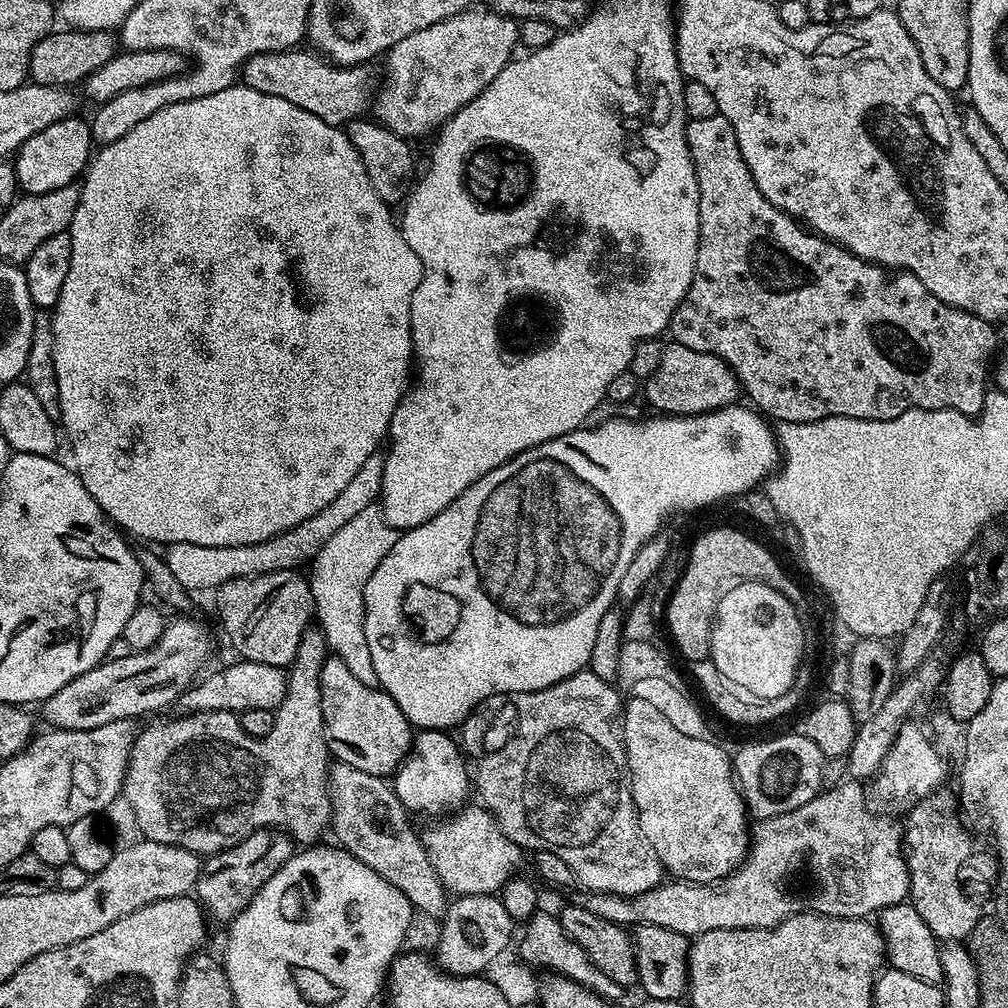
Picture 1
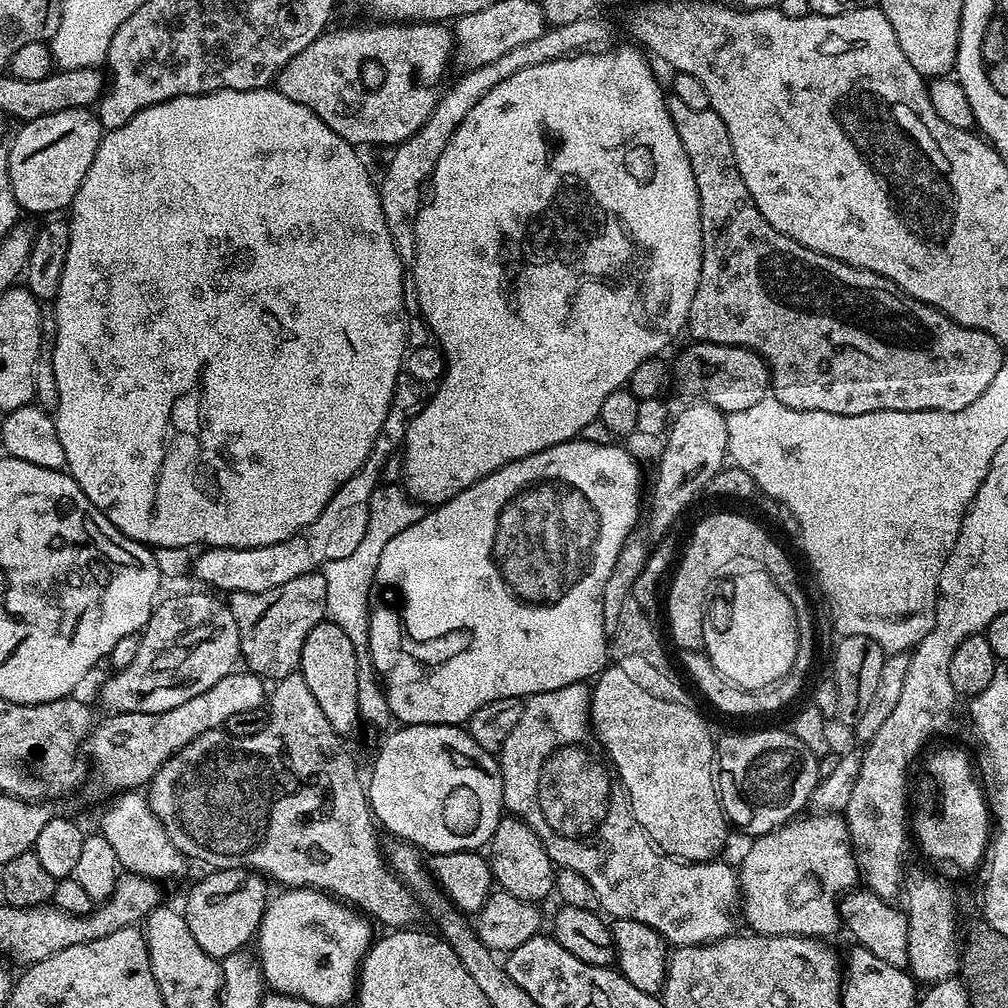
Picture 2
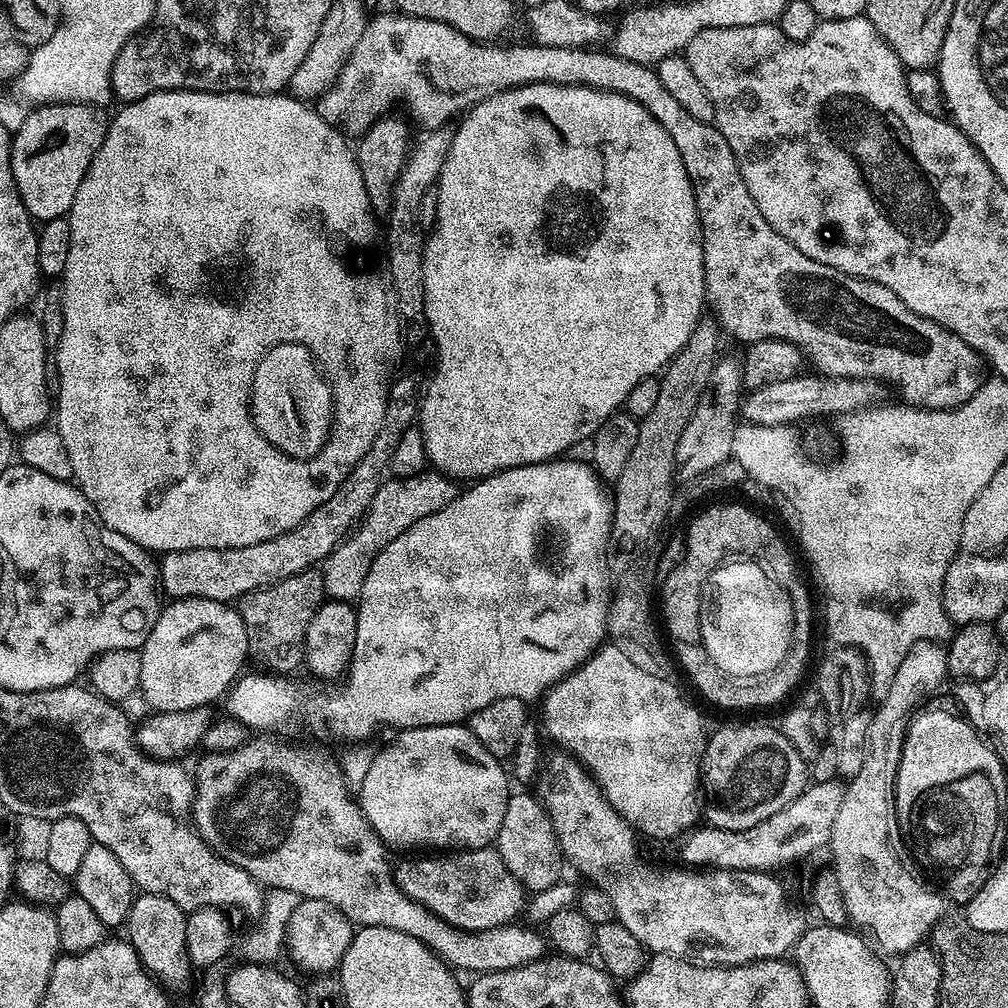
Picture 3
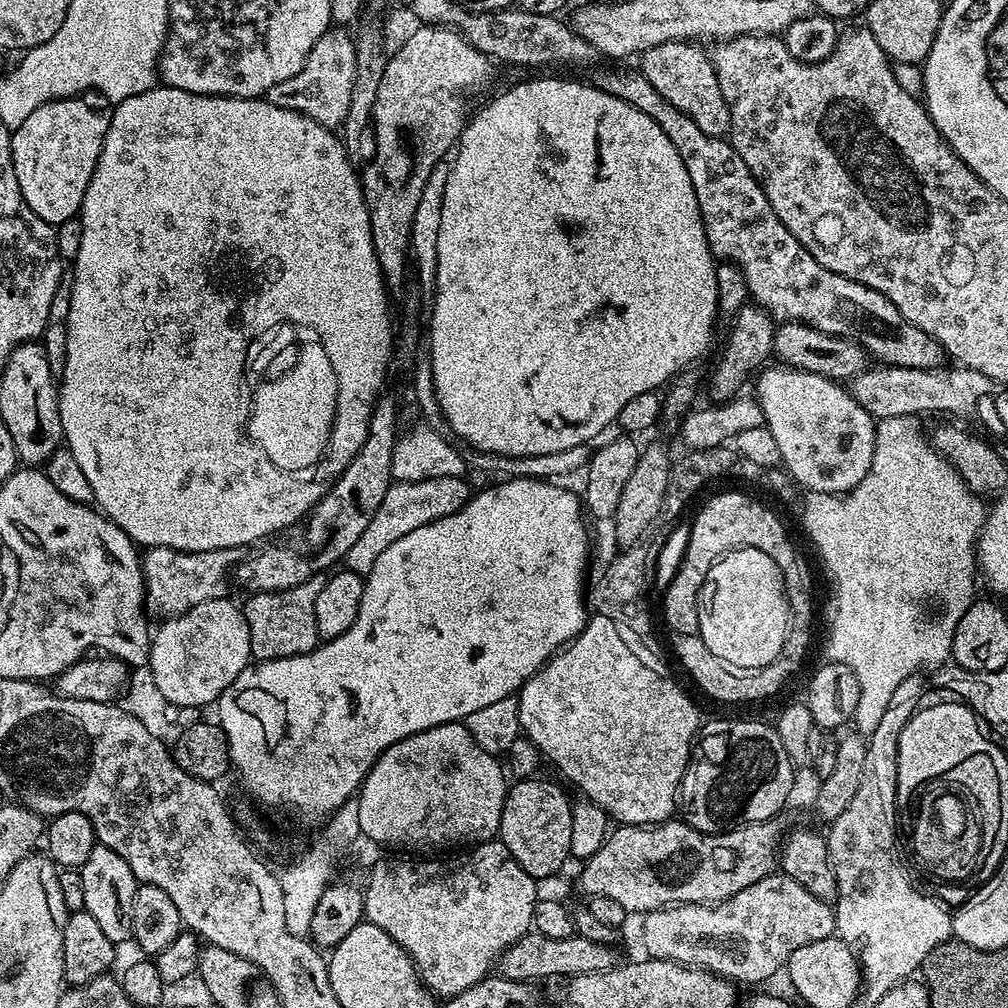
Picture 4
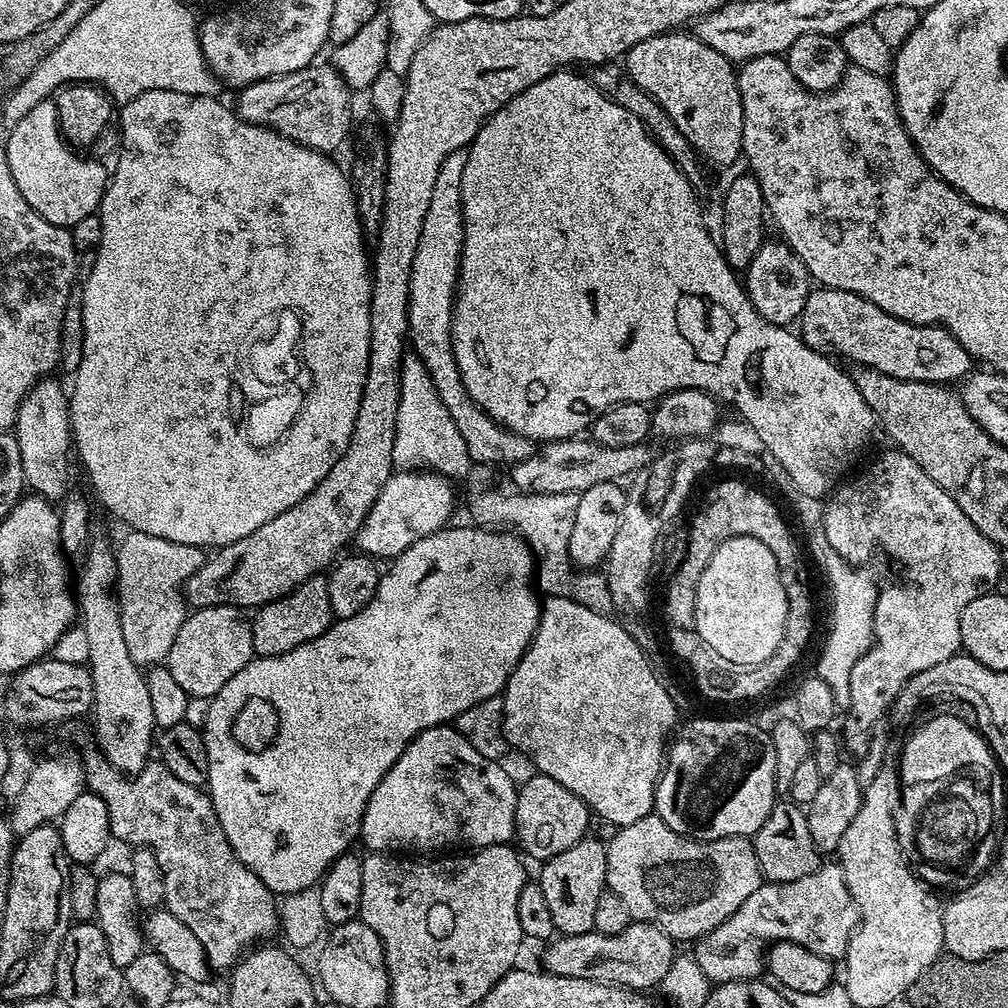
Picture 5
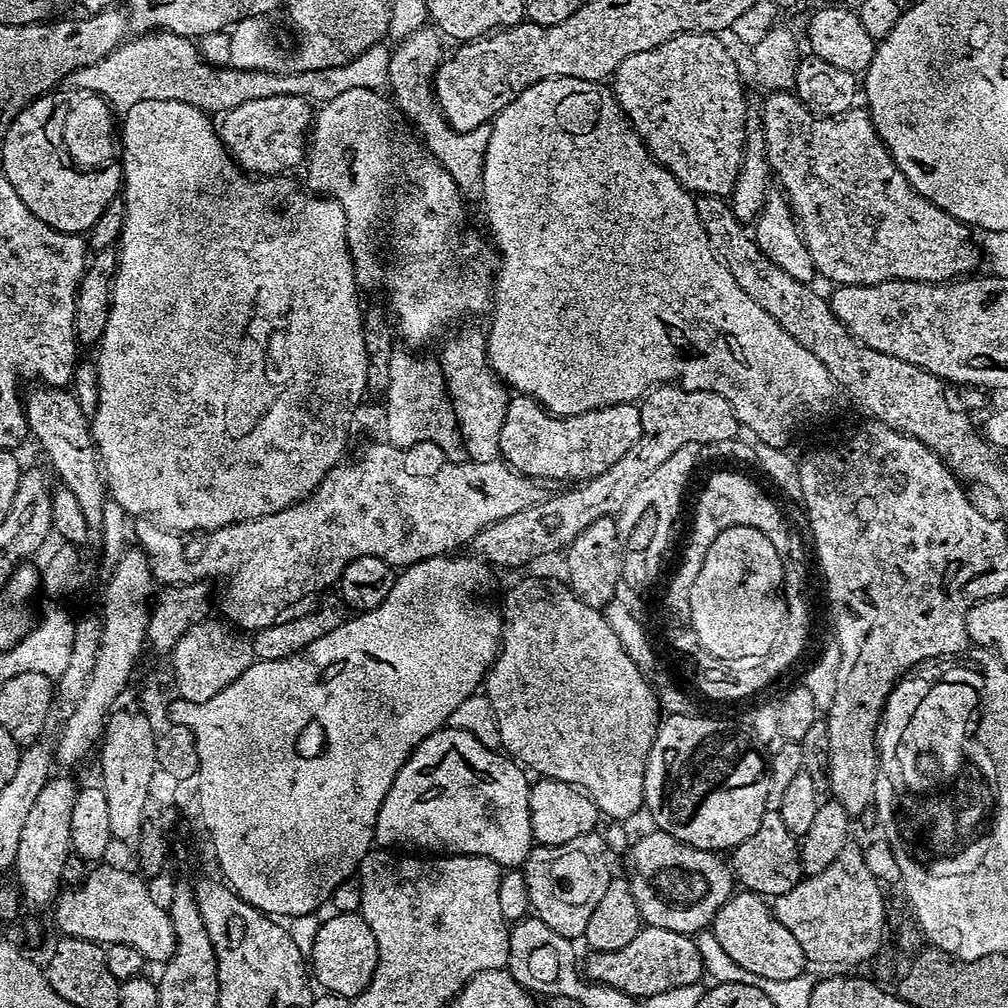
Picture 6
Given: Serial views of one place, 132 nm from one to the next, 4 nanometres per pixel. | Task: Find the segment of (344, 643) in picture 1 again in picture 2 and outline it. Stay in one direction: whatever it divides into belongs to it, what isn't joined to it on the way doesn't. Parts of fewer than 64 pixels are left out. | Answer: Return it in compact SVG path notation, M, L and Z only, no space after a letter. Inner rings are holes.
M381 483L370 498L370 516L366 522L366 534L362 534L362 542L354 549L354 554L346 554L346 558L332 558L324 565L322 571L326 578L326 616L346 633L346 638L354 642L354 654L358 662L356 677L358 678L358 710L361 721L366 725L387 729L394 717L388 708L388 693L384 691L381 677L372 665L372 655L368 649L368 605L372 599L372 583L376 581L378 558L382 558L382 550L394 534L406 530L406 526L414 526L426 511L425 505L412 499L399 483Z

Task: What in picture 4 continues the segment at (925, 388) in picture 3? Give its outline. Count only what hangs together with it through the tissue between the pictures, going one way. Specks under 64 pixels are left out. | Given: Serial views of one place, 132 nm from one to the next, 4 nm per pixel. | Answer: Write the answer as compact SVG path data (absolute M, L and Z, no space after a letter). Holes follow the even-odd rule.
M612 66L616 68L596 68L590 77L590 83L594 88L601 88L606 94L614 98L622 98L622 102L630 102L646 118L654 118L658 126L662 126L662 131L670 142L674 142L674 150L682 158L686 165L686 174L690 174L690 182L694 182L694 194L698 198L698 210L702 214L704 223L704 233L708 239L708 245L712 251L713 257L717 261L727 262L730 264L739 264L742 274L744 275L748 295L754 301L757 308L764 309L773 321L776 322L795 322L798 324L808 324L812 328L822 330L831 336L841 336L847 340L853 340L859 344L873 361L881 365L893 364L894 366L906 366L907 368L939 368L945 363L946 353L941 348L940 343L930 334L918 330L902 314L898 314L898 306L890 302L878 290L870 290L842 274L834 274L834 270L826 270L813 256L805 250L798 238L786 230L786 226L774 214L774 206L766 198L762 186L750 174L750 166L742 162L738 150L725 139L724 136L711 136L705 134L702 129L678 106L670 106L654 86L644 77L643 72L635 67L624 68L628 66Z

